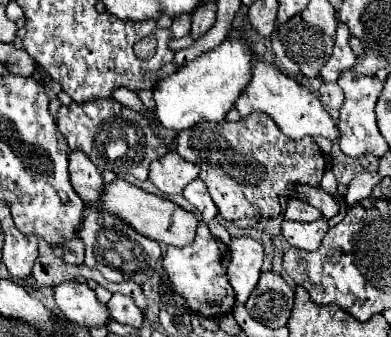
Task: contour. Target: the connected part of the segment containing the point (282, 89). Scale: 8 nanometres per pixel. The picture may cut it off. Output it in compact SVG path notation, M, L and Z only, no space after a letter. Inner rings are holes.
M258 56L252 58L252 80L240 92L234 108L240 112L242 118L248 114L254 114L254 112L262 112L262 114L270 116L276 122L276 126L280 128L280 132L292 140L300 140L304 136L324 136L328 140L338 138L338 128L336 128L334 120L330 118L330 114L320 104L320 100L316 98L316 94L302 88L288 74L278 70L274 64L260 60Z

